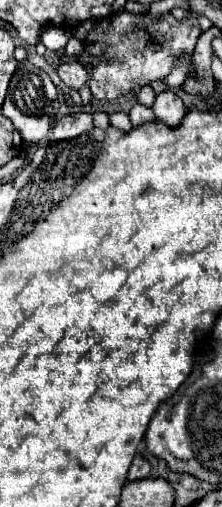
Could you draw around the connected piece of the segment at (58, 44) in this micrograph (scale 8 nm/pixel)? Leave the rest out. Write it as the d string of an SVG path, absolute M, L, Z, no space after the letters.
M50 26L42 34L42 44L52 52L62 52L68 38L70 38L70 32L66 32L62 28L56 28L56 26Z

